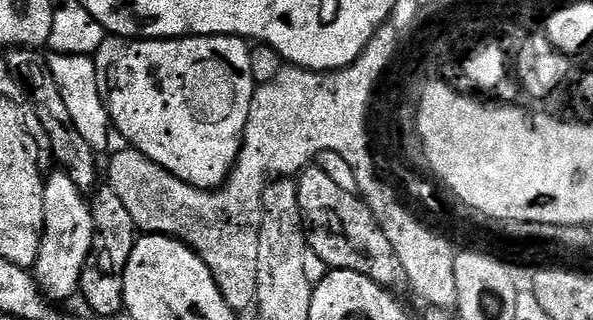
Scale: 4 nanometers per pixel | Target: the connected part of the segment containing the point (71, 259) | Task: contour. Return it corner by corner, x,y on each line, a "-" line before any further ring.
55,170
46,177
43,186
43,199
45,209
45,222
43,223
42,246
33,269
36,280
44,293
55,302
65,300
71,297
79,289
81,274
84,270
84,264
88,260
91,252
92,240
95,237
95,223
93,222
90,203
85,200
84,191
79,188
72,180
69,172
65,170

